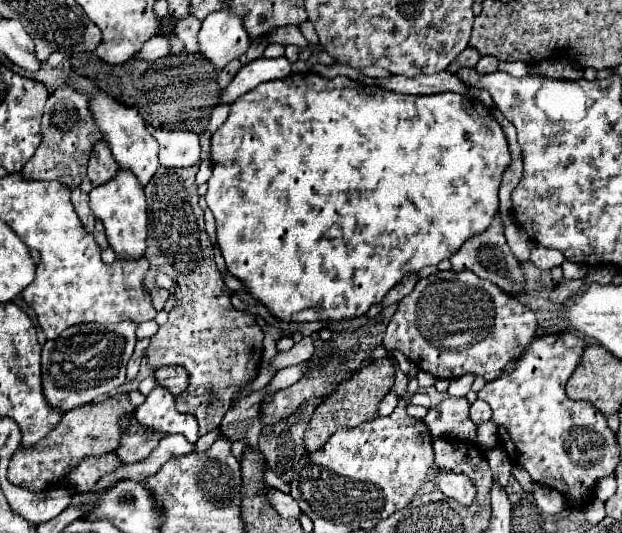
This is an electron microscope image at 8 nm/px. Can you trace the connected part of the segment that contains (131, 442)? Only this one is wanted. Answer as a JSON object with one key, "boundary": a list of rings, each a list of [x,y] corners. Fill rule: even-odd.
{"boundary":[[[134,413],[130,419],[126,417],[120,419],[120,427],[122,427],[122,443],[118,443],[114,453],[122,463],[144,461],[150,455],[150,451],[158,445],[158,441],[164,438],[160,433],[148,432],[138,425]]]}

